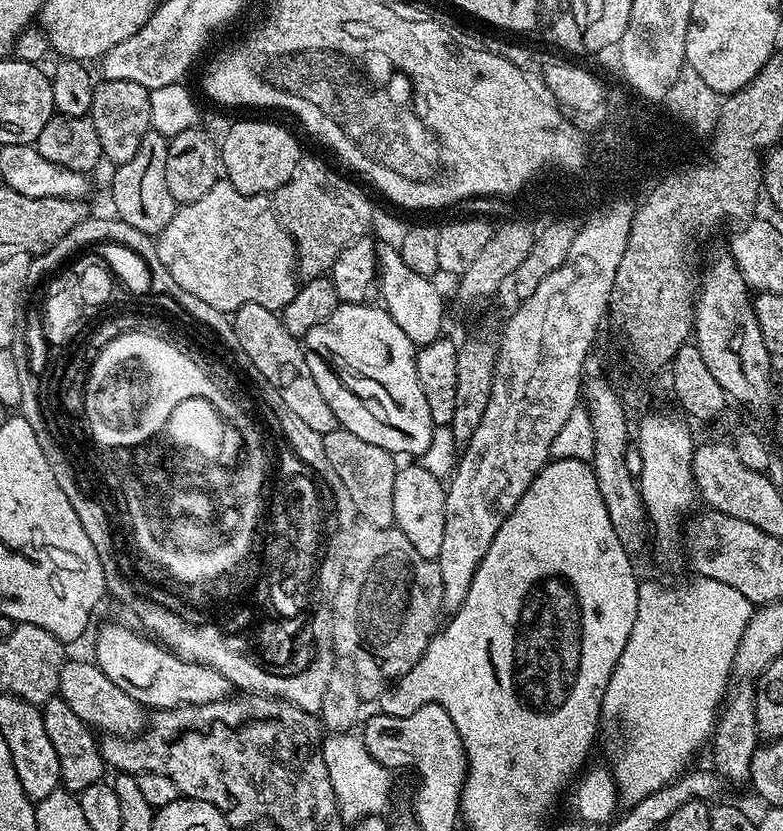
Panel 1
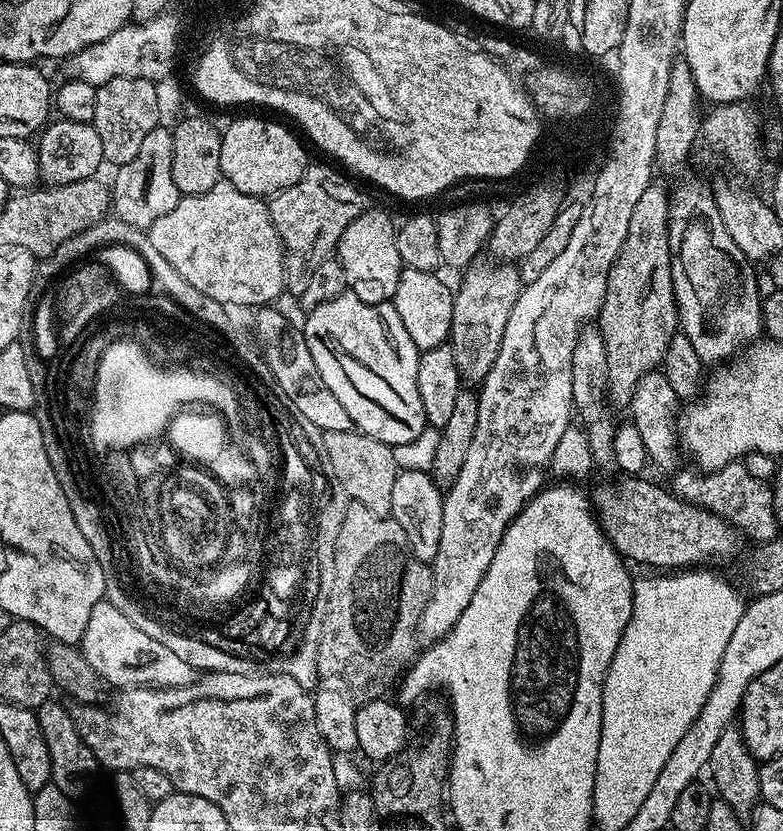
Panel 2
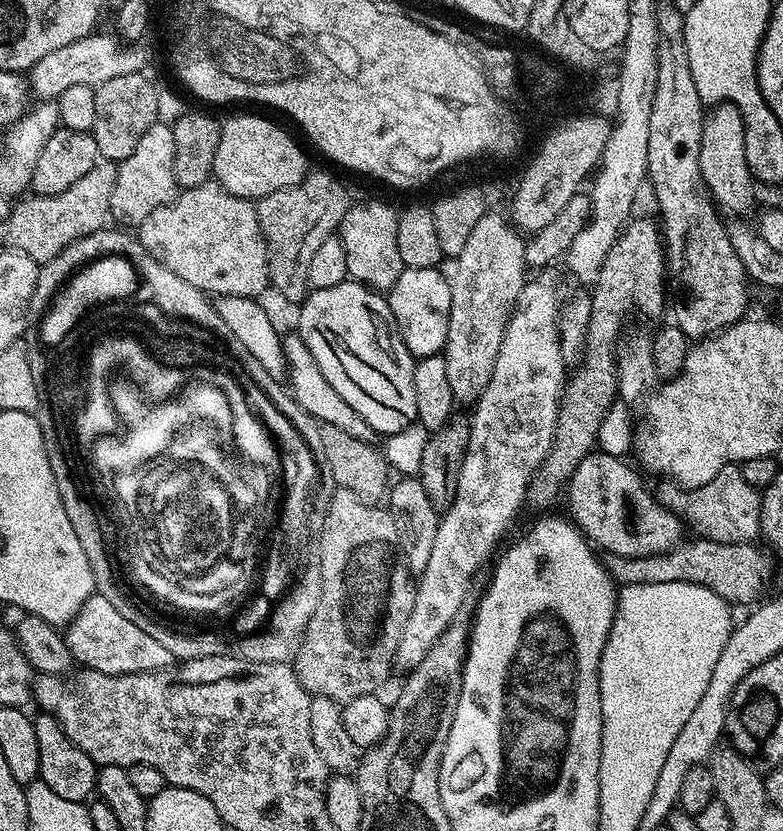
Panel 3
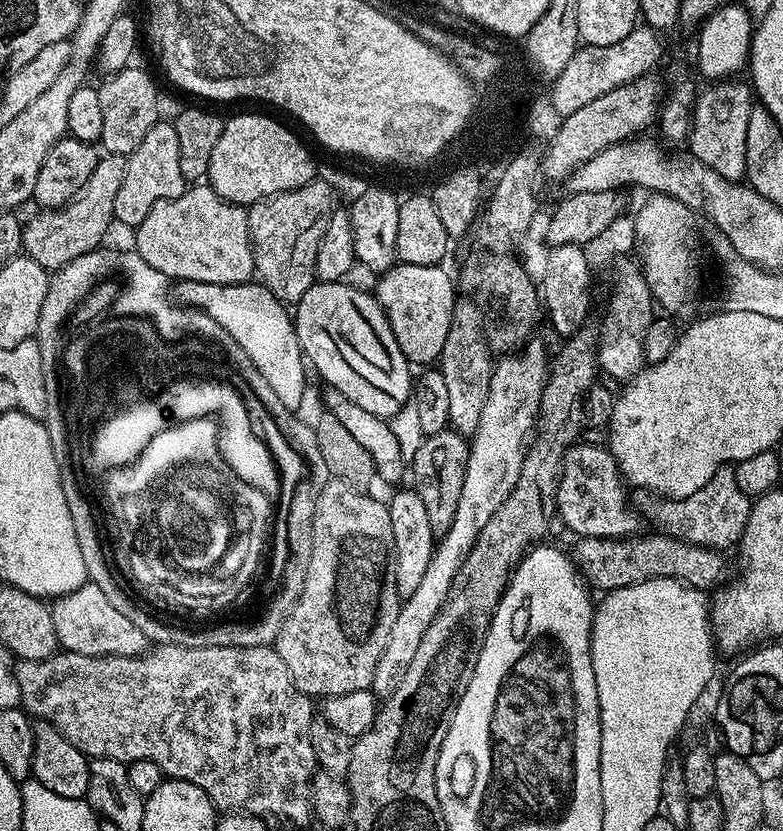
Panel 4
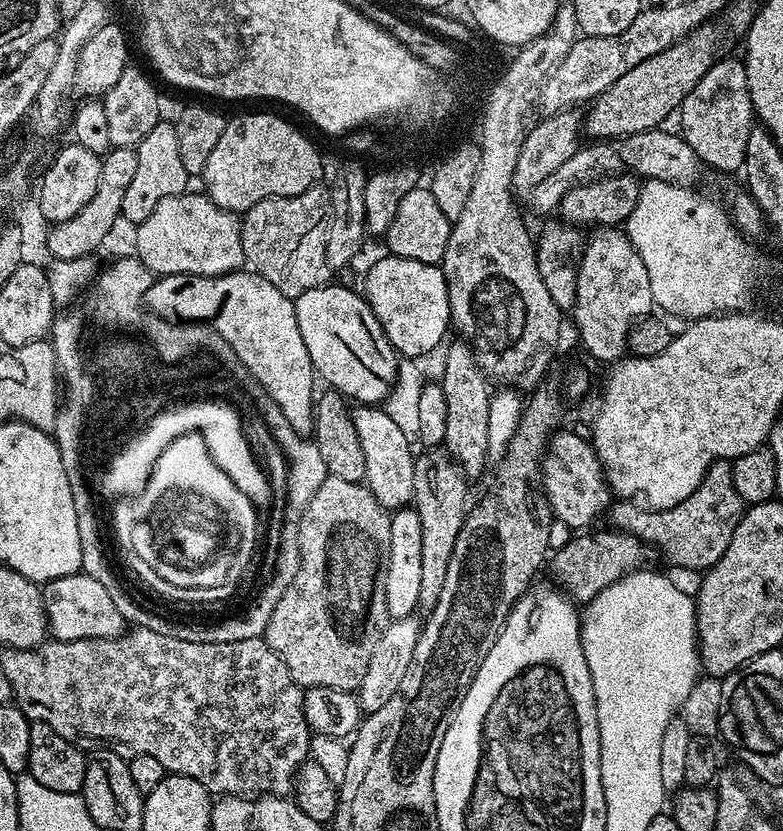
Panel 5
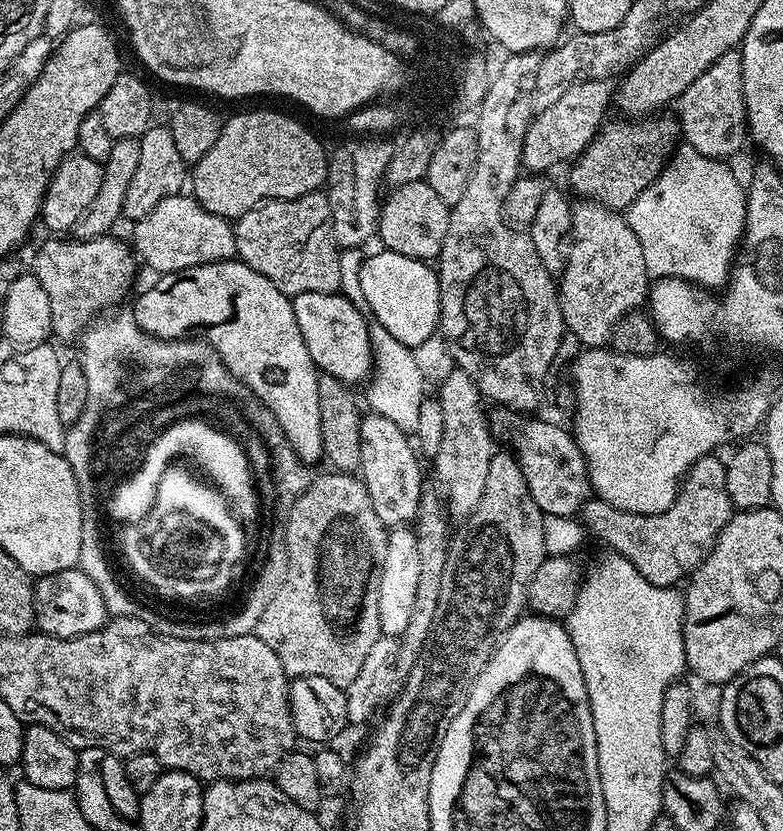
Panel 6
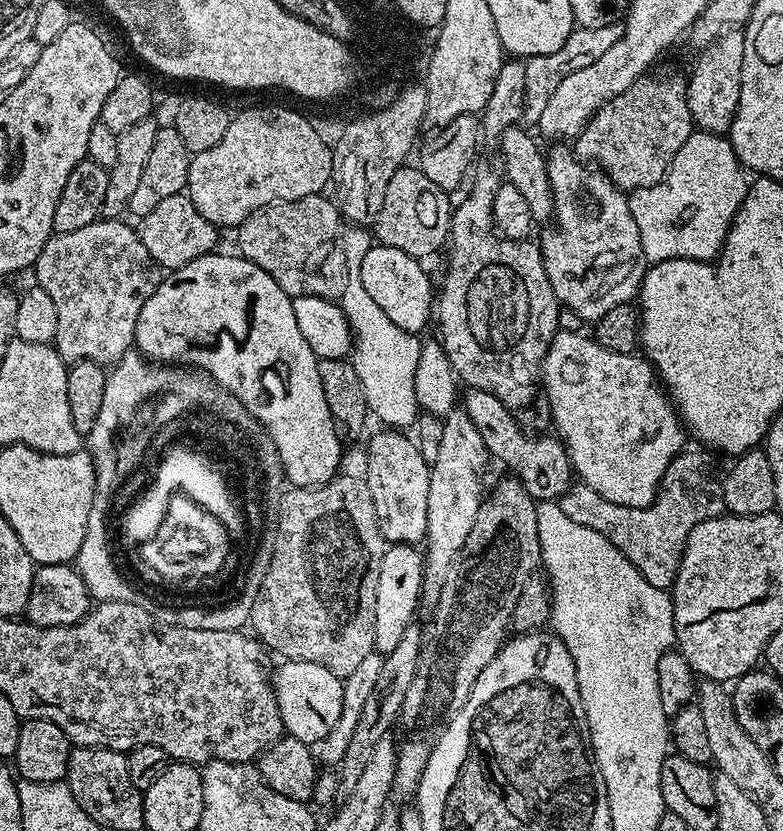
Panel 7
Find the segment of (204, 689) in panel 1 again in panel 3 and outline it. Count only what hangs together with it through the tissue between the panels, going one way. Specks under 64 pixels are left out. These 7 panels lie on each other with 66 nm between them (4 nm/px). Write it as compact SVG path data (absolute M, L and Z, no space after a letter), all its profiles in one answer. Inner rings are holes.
M99 594L86 598L82 610L78 610L76 617L66 625L63 637L77 665L104 674L121 676L135 672L159 672L173 663L170 650L162 647L155 638L150 638L150 634L138 630L130 618L118 614L118 610L114 610L114 606Z

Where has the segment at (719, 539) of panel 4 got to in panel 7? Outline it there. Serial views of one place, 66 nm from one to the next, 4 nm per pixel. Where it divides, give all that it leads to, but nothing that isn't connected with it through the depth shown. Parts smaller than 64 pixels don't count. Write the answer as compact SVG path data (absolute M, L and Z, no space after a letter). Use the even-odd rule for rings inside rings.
M688 451L679 452L670 466L666 466L666 474L660 479L660 487L656 490L655 502L645 508L606 502L598 490L590 490L590 486L583 482L573 483L558 501L571 520L579 522L581 526L590 526L590 530L598 530L598 534L610 538L610 542L618 546L618 550L638 569L642 578L650 582L650 586L665 590L671 589L676 580L690 530L694 530L698 522L706 522L725 511L724 486L721 477L712 473L712 464L707 456L709 453Z

